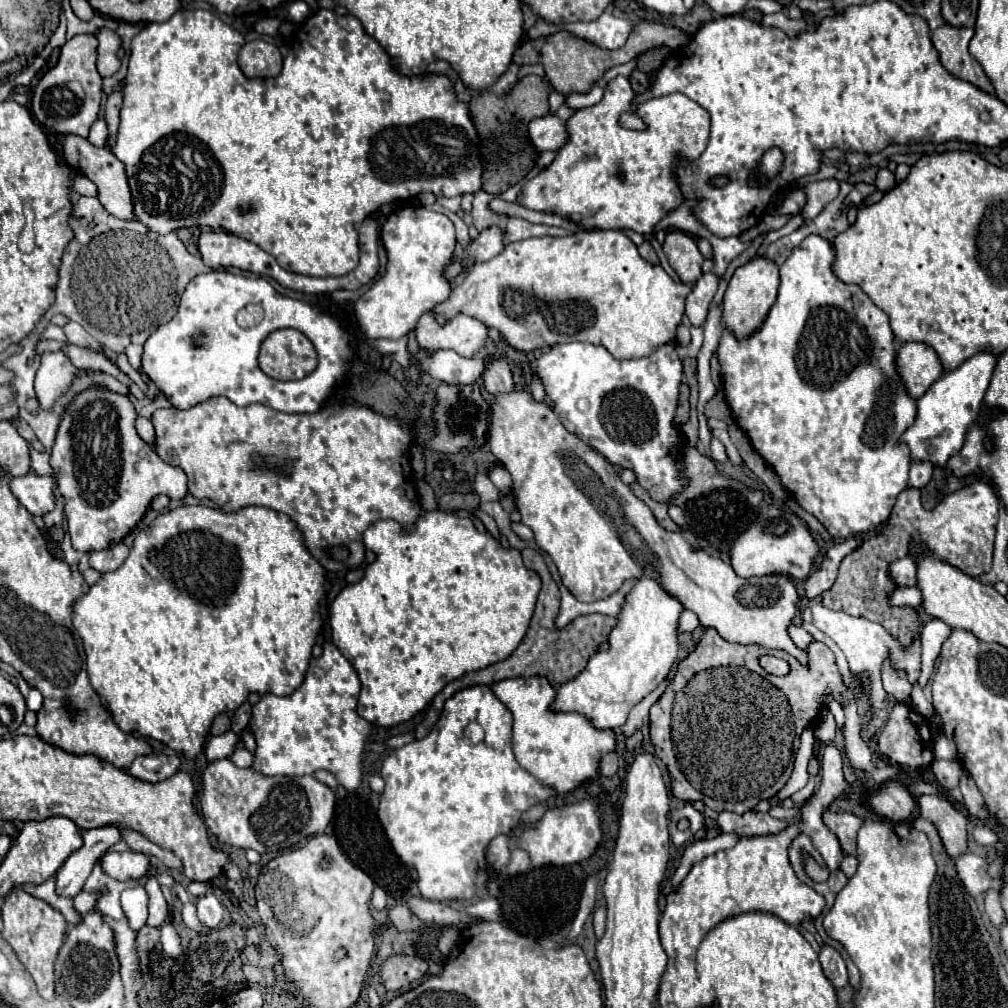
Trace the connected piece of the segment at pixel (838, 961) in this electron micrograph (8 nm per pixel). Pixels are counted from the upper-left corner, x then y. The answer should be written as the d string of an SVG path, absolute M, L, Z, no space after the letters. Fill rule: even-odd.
M822 947L822 951L820 951L820 963L822 963L824 975L830 979L830 983L836 989L842 989L848 983L846 965L844 965L842 957L838 955L838 951L834 951L832 947Z

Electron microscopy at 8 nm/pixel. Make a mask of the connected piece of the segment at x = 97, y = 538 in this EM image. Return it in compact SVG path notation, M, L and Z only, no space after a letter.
M92 389L92 391L80 393L62 415L56 443L52 447L50 465L58 481L58 491L66 501L64 513L68 519L72 547L78 551L94 553L110 547L110 543L122 541L144 517L150 501L156 495L182 499L188 493L186 473L178 467L164 463L154 453L154 449L138 437L134 429L134 419L136 419L136 411L130 399L106 389Z

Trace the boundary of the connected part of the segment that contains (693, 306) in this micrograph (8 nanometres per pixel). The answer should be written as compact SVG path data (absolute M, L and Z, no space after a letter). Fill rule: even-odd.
M704 273L692 287L688 299L686 299L686 315L692 321L692 325L702 325L706 321L706 313L710 307L710 301L718 289L718 275L716 273Z

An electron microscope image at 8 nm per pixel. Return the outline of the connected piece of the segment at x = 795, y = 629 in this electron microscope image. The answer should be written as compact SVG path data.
M792 623L792 625L788 627L788 635L792 637L794 645L800 647L800 649L808 649L808 645L814 641L814 637L812 637L804 627L800 627L798 623Z

